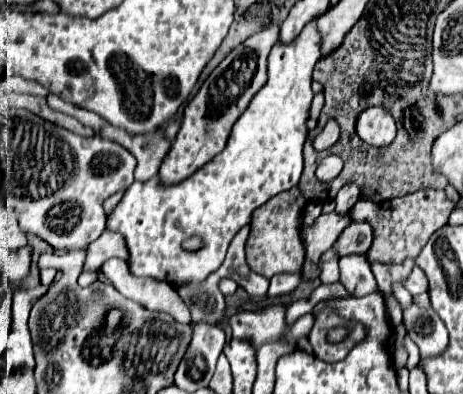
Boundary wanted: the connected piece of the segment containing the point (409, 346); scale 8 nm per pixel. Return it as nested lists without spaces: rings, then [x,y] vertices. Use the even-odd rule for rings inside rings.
[[[408,334],[406,335],[406,337],[404,339],[404,346],[409,354],[407,364],[405,367],[408,370],[411,370],[418,364],[418,362],[420,360],[419,349],[418,349],[417,345],[413,341],[411,341]]]

